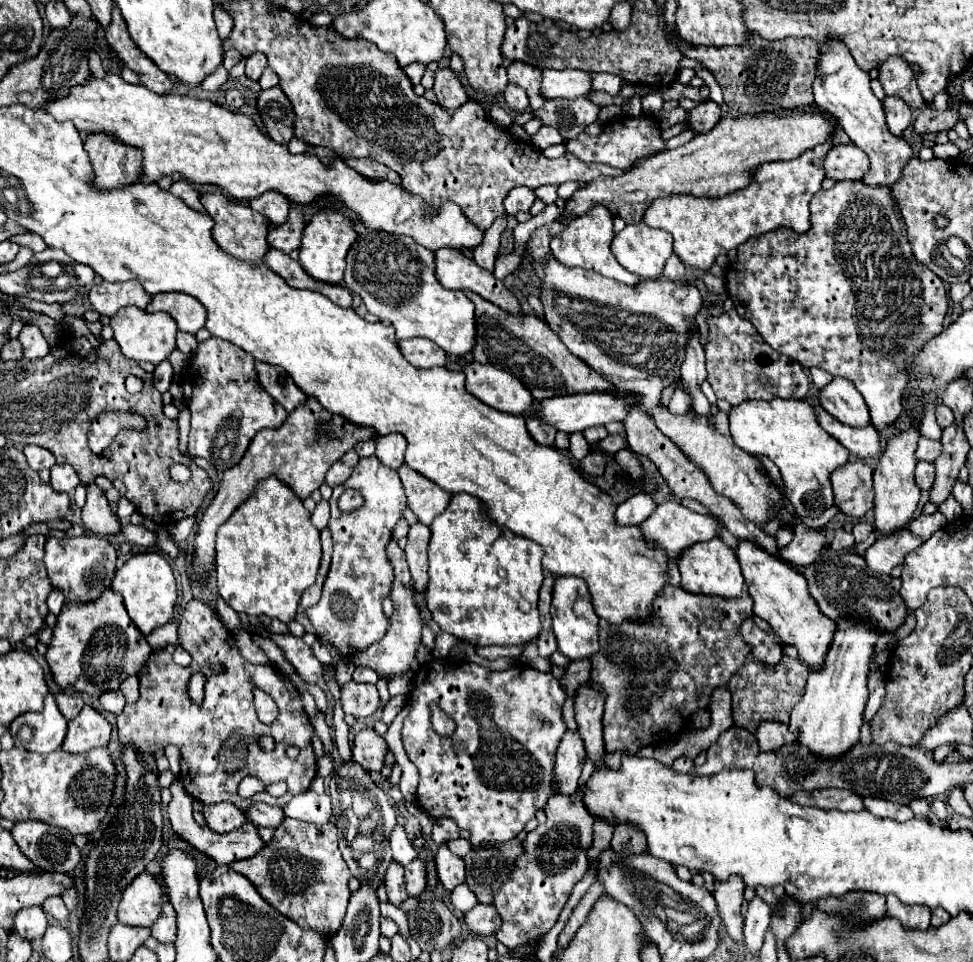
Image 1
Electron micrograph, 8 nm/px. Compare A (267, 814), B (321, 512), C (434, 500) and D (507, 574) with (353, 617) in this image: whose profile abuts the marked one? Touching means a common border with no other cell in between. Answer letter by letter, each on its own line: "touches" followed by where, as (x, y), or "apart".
A: apart
B: touches (330, 513)
C: touches (403, 488)
D: apart

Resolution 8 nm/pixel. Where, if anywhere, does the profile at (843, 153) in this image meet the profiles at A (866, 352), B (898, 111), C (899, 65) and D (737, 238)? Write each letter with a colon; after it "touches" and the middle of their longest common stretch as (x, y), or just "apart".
A: touches (849, 180)
B: apart
C: apart
D: touches (824, 159)

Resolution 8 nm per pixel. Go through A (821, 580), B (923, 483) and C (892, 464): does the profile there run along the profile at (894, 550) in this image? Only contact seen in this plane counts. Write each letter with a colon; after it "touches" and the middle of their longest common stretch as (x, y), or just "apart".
A: touches (873, 570)
B: apart
C: touches (892, 533)

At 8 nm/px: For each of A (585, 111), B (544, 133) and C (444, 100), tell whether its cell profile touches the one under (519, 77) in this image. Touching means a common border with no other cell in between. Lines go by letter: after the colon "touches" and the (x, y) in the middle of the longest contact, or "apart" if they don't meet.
A: touches (539, 108)
B: apart
C: apart

